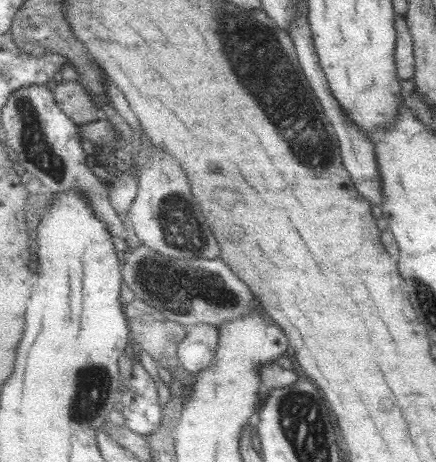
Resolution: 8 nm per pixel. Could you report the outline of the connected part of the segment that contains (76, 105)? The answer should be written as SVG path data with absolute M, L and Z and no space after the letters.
M65 81L54 89L58 104L75 123L93 123L102 118L100 105L90 91L77 81Z

